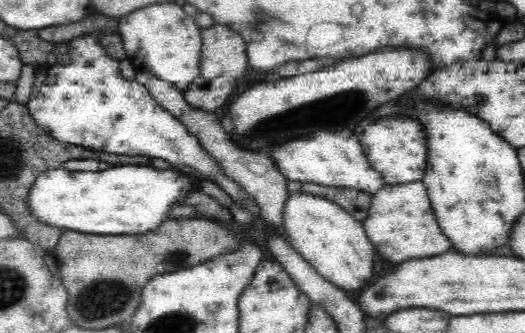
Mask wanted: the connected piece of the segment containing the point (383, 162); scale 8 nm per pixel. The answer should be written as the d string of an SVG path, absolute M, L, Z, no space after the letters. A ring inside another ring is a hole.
M381 119L379 123L357 125L355 135L363 145L369 165L383 177L385 185L423 181L427 167L427 147L421 123L415 123L413 119Z

